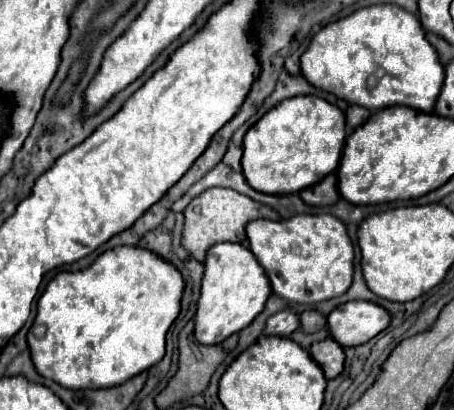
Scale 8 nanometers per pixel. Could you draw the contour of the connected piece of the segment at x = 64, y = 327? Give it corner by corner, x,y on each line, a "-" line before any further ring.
116,247
104,251
90,267
80,271
60,271
46,285
38,299
34,327
44,325
46,333
28,333
28,347
36,371
64,389
100,389
126,383
134,375
156,365
166,353
166,331
180,313
184,279
178,269
154,253
140,247

